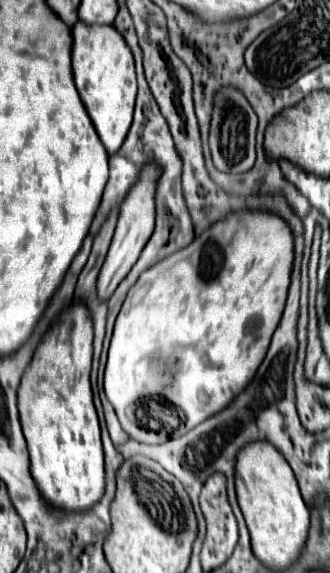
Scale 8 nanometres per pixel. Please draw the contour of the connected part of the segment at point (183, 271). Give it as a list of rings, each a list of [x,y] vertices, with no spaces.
[[[243,208],[227,214],[223,222],[215,222],[213,240],[191,242],[139,276],[117,316],[103,382],[117,418],[131,438],[143,444],[165,442],[173,430],[165,422],[161,424],[159,414],[169,412],[181,418],[179,428],[185,434],[245,390],[261,366],[283,314],[291,284],[293,246],[293,230],[279,214]]]

